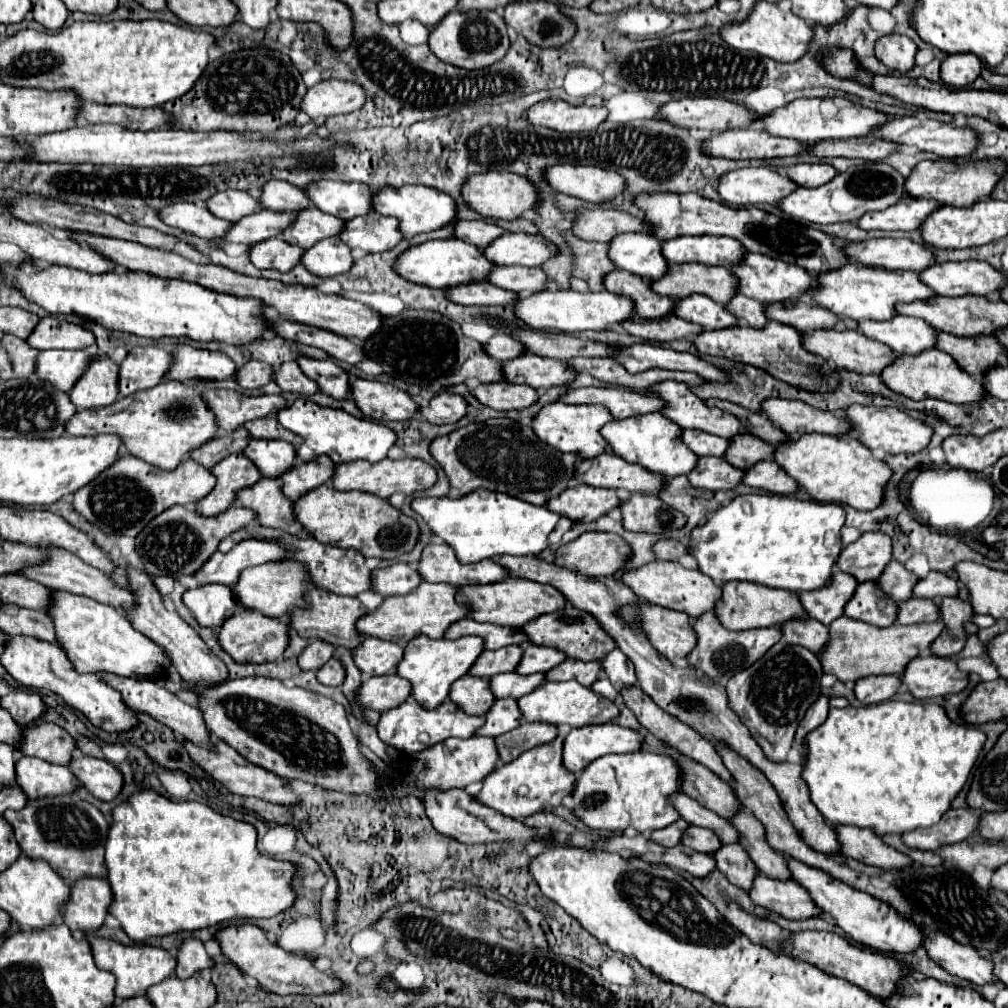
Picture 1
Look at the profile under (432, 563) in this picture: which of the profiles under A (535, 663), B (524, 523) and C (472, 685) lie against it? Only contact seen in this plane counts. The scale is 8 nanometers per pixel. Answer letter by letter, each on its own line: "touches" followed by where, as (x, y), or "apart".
A: apart
B: touches (465, 562)
C: apart

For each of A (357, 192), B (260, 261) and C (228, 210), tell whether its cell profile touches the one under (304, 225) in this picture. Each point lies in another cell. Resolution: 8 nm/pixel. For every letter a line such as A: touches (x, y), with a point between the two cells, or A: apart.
A: touches (327, 212)
B: touches (290, 243)
C: apart

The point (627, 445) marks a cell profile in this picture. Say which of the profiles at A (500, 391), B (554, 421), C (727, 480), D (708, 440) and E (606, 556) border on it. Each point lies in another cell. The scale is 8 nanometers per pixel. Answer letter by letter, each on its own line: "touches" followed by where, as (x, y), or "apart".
A: apart
B: touches (603, 434)
C: touches (694, 467)
D: touches (688, 445)
E: apart

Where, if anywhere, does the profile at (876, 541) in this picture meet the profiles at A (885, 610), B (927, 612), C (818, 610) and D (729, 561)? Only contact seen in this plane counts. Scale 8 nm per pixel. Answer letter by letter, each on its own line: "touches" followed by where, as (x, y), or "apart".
A: touches (867, 580)
B: apart
C: touches (848, 574)
D: touches (838, 557)

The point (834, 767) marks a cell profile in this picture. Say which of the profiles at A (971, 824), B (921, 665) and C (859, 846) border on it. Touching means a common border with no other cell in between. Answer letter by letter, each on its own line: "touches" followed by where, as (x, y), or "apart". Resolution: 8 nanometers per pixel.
A: touches (927, 826)
B: touches (926, 700)
C: touches (859, 827)

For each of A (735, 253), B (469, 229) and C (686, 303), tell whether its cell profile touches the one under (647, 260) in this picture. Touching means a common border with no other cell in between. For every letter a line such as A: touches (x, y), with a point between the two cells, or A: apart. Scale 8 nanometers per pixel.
A: touches (662, 254)
B: apart
C: apart

